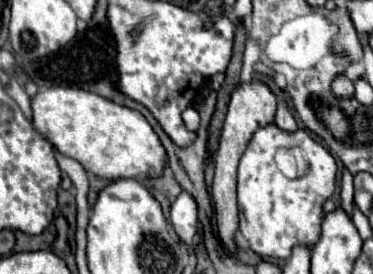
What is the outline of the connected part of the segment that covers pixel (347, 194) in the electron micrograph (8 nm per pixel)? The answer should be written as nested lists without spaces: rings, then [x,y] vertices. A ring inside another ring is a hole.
[[[343,172],[343,188],[341,188],[341,210],[351,216],[353,214],[353,176]]]

